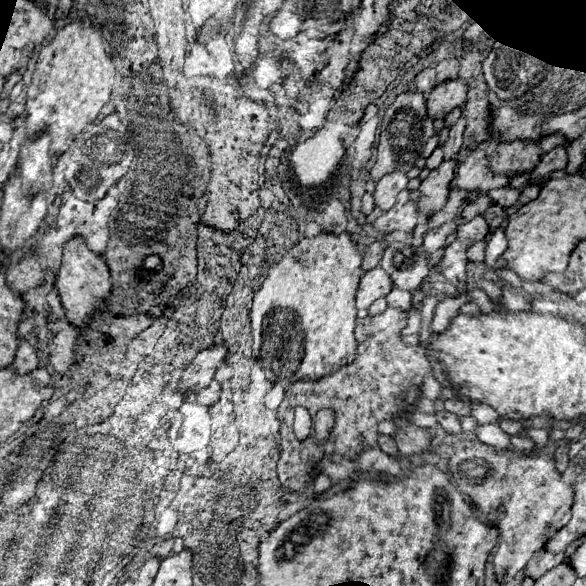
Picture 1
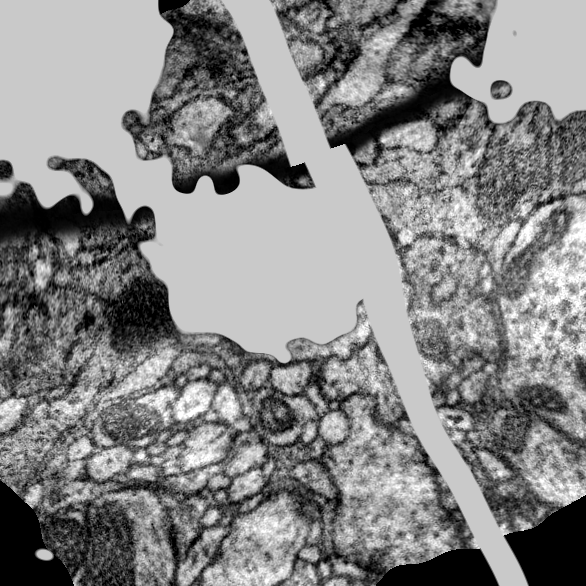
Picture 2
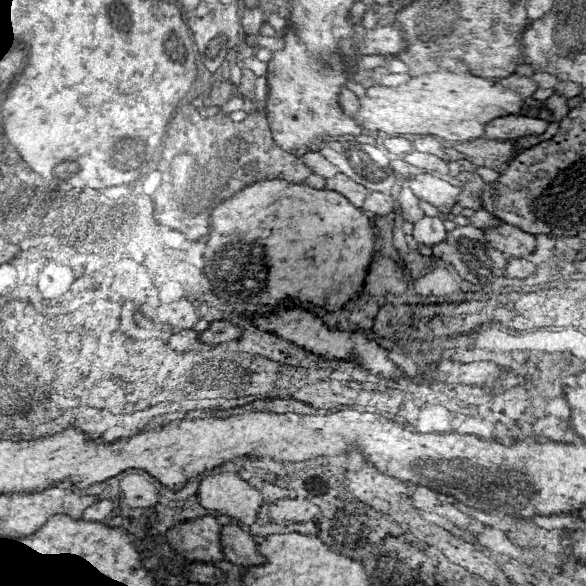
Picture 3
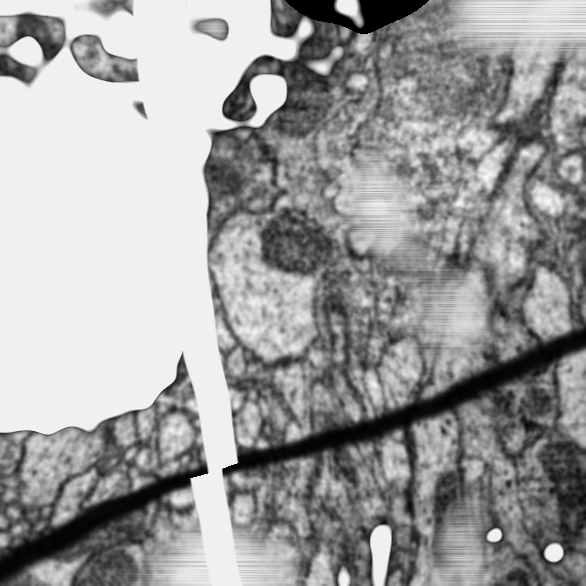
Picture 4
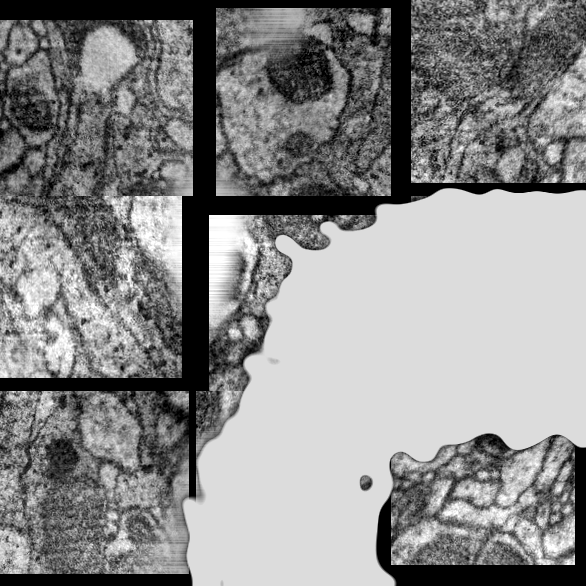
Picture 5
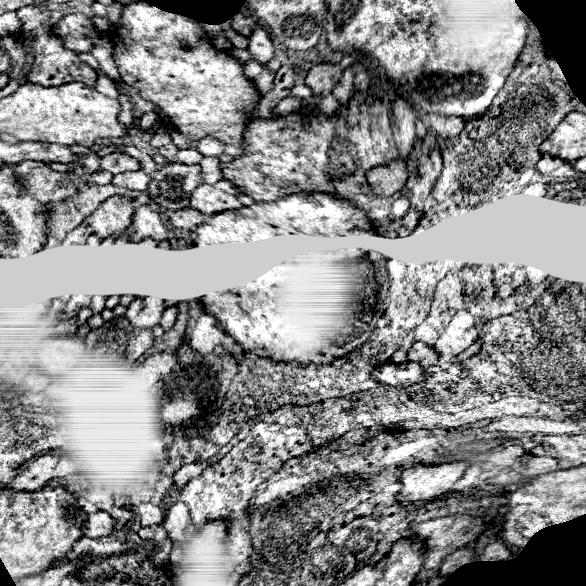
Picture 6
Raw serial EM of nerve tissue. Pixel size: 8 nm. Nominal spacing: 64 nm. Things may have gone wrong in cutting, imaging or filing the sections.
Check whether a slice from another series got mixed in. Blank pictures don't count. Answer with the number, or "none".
none

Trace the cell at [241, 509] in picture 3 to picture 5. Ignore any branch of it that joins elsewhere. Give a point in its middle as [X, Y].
[109, 433]

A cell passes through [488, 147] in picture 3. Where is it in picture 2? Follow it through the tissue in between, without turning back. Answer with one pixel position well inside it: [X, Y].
[184, 516]

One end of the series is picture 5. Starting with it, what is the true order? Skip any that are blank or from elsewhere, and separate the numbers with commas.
5, 1, 6, 2, 4, 3

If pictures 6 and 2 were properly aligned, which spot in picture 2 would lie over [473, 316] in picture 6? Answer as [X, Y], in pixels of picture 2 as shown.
[438, 131]

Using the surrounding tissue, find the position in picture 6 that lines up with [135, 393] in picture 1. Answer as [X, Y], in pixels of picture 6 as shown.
[476, 398]

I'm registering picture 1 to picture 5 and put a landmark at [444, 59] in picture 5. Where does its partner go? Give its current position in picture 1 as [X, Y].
[111, 474]

